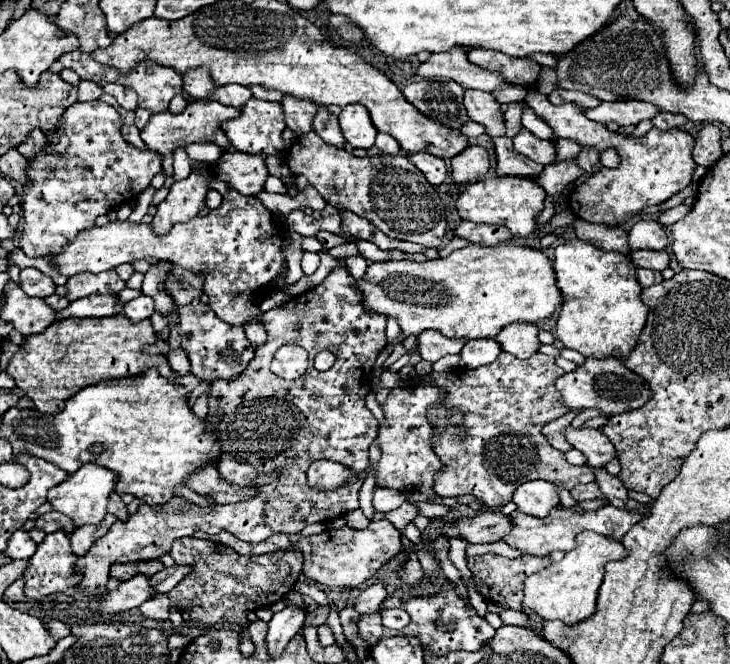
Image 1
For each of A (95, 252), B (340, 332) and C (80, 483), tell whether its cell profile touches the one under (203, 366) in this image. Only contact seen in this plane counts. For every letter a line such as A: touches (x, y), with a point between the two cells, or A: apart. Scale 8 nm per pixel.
A: touches (220, 318)
B: touches (241, 373)
C: apart

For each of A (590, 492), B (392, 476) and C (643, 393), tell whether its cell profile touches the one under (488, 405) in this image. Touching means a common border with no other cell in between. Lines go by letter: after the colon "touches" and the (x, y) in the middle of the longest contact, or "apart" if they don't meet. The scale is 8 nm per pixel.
A: touches (582, 483)
B: touches (434, 430)
C: touches (560, 392)

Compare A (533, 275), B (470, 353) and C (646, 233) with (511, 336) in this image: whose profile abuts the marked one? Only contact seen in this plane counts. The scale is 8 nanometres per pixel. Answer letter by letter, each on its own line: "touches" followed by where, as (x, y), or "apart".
A: touches (511, 323)
B: touches (498, 343)
C: apart

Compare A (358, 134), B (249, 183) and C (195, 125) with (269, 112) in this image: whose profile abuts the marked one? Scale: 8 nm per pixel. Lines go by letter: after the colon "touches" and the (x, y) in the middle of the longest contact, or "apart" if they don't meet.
A: apart
B: touches (251, 153)
C: touches (226, 134)

